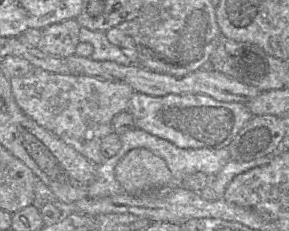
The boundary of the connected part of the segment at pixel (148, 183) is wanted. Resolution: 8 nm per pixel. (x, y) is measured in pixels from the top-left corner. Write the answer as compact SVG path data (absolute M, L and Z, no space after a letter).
M145 148L130 150L115 166L115 178L126 193L137 196L145 190L173 183L166 162Z

